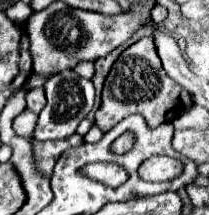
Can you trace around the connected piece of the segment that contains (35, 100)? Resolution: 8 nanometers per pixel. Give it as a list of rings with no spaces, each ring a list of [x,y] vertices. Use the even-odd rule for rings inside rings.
[[[43,87],[29,90],[25,98],[27,98],[27,108],[29,108],[31,112],[41,112],[47,103]]]

